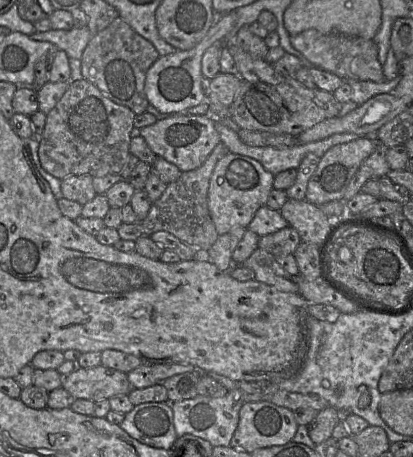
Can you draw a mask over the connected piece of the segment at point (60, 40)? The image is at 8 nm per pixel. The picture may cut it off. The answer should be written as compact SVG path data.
M75 26L70 30L51 29L47 32L35 32L28 36L36 41L50 42L63 50L69 58L80 60L93 35L88 27Z

